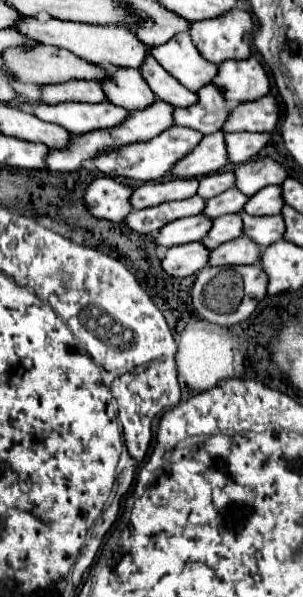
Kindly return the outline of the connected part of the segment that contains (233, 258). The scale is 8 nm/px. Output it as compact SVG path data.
M239 236L235 240L229 240L221 244L219 248L211 250L211 266L237 266L237 264L257 264L259 262L261 248L251 242L251 238Z

